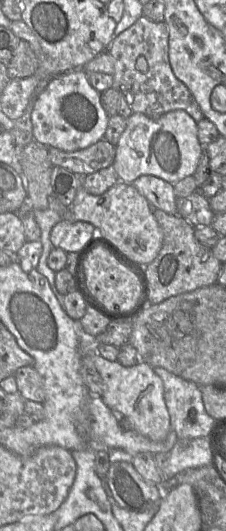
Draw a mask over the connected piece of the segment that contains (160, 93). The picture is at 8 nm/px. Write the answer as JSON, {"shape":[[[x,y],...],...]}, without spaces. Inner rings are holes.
{"shape":[[[141,16],[132,26],[114,37],[108,48],[114,59],[114,88],[126,98],[134,113],[158,119],[173,110],[186,111],[196,123],[204,117],[197,101],[173,73],[169,61],[169,34],[165,22],[154,22]]]}

